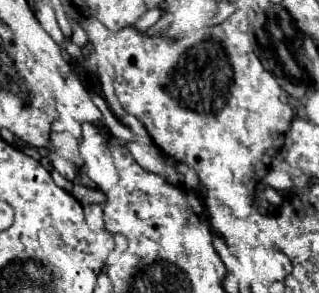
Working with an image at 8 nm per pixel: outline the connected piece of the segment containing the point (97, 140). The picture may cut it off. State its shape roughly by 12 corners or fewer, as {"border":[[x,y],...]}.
{"border":[[82,126],[80,154],[86,176],[110,192],[118,172],[104,134]]}

